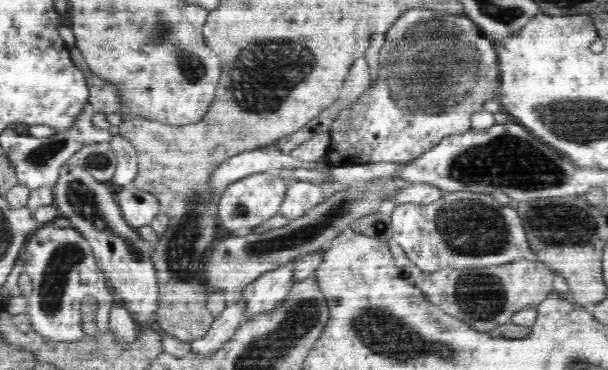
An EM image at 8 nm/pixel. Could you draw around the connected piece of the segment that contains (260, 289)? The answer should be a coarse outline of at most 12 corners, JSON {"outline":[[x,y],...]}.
{"outline":[[293,258],[264,272],[242,292],[253,313],[272,309],[295,282]]}

